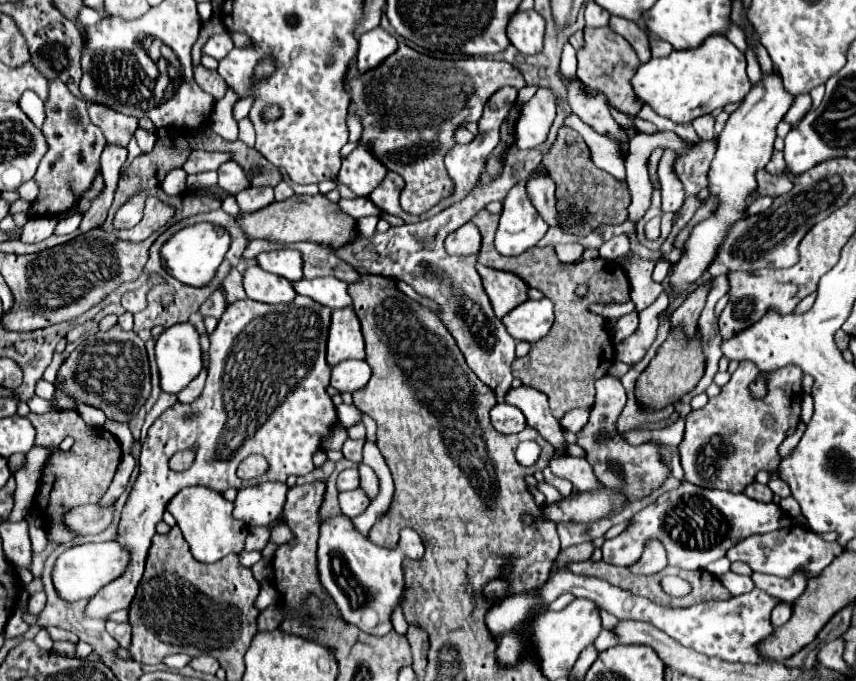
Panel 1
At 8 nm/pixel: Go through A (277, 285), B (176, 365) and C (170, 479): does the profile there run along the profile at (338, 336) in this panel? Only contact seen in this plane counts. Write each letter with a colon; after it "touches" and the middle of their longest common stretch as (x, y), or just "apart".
A: apart
B: apart
C: touches (327, 340)

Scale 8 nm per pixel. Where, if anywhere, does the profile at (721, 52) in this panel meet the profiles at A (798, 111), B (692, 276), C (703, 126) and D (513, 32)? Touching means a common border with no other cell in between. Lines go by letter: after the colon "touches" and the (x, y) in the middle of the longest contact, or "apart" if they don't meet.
A: apart
B: touches (747, 93)
C: touches (699, 116)
D: apart

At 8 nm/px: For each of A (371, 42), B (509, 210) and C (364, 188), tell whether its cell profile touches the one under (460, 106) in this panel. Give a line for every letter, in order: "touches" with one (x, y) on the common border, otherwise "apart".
A: touches (382, 61)
B: apart
C: touches (374, 156)

